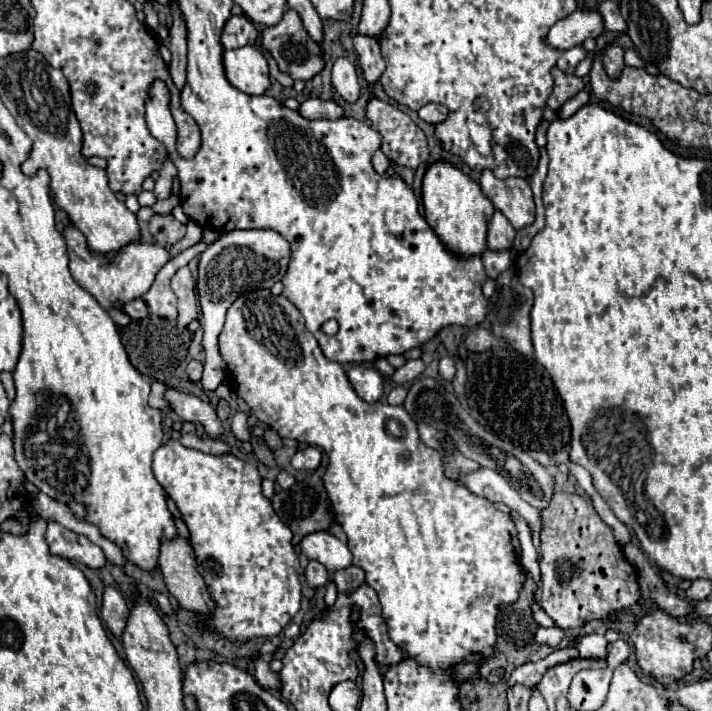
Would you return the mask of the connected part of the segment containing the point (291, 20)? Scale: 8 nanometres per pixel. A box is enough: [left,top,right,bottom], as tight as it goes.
[263,9,325,81]

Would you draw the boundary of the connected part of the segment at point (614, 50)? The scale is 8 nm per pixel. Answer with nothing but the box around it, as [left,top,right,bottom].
[601,45,625,79]

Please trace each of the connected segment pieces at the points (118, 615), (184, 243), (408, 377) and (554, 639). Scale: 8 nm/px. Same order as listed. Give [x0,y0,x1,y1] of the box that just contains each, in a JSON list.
[[101,587,129,637],[169,221,201,257],[391,359,426,385],[535,627,563,647]]

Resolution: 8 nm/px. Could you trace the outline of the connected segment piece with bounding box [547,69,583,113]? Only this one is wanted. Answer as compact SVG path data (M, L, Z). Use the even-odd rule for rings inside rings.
M553 69L551 75L555 79L555 87L553 87L553 93L551 93L547 105L549 105L551 111L559 113L561 107L563 107L563 103L567 99L575 97L583 89L583 81L577 75L567 75L567 73L559 71L559 69Z

